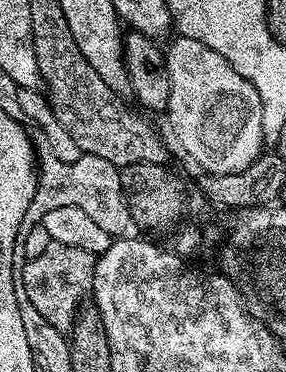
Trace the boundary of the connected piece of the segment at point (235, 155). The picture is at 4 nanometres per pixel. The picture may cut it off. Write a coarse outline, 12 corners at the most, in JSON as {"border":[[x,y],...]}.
{"border":[[196,38],[165,49],[170,128],[203,173],[263,155],[248,78]]}

